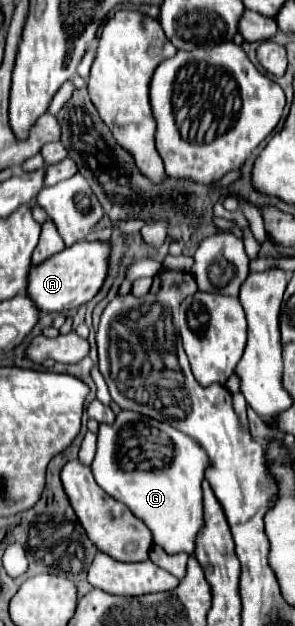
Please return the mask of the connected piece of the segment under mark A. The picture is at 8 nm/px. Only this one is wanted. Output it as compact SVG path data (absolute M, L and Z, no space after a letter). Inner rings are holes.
M79 241L49 257L29 273L27 293L45 313L61 313L89 303L101 289L109 273L111 241Z

